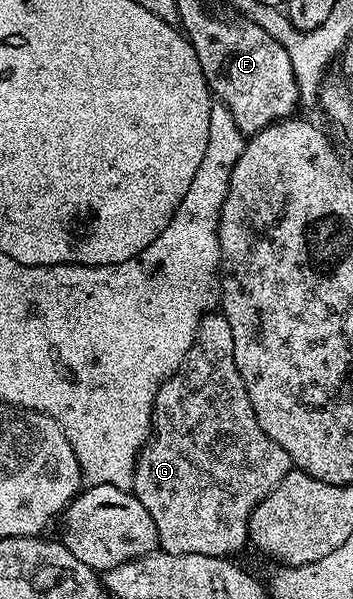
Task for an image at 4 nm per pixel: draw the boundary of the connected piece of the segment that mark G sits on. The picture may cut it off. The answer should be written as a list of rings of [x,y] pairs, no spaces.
[[[223,312],[205,313],[196,329],[194,343],[186,355],[186,359],[180,365],[180,370],[173,377],[166,378],[158,391],[156,406],[152,408],[152,436],[148,444],[140,450],[140,457],[136,460],[136,470],[132,476],[131,492],[135,493],[136,498],[142,503],[142,507],[146,507],[146,511],[150,511],[150,519],[154,519],[159,548],[163,552],[173,553],[176,557],[187,553],[227,558],[236,555],[232,553],[238,552],[243,545],[249,544],[248,520],[254,507],[258,507],[258,503],[262,503],[262,499],[266,499],[266,495],[270,495],[270,491],[274,491],[274,487],[278,487],[278,483],[282,483],[282,479],[292,468],[294,466],[290,455],[286,451],[282,451],[282,447],[278,447],[278,443],[274,443],[274,439],[270,439],[270,435],[266,435],[266,431],[262,431],[262,427],[258,427],[254,407],[250,403],[248,392],[242,383],[242,375],[238,371],[238,363],[234,363],[234,335],[230,323],[224,317]]]

